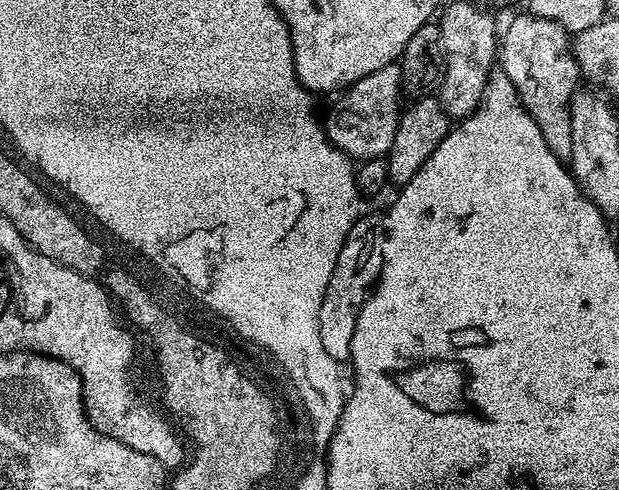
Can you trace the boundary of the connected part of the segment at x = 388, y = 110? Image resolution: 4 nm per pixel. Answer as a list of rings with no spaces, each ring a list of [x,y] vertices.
[[[391,64],[382,66],[382,70],[374,70],[374,74],[366,74],[366,78],[343,89],[335,100],[336,105],[322,120],[328,141],[356,162],[387,157],[390,146],[394,146],[394,134],[402,111],[399,67]]]

